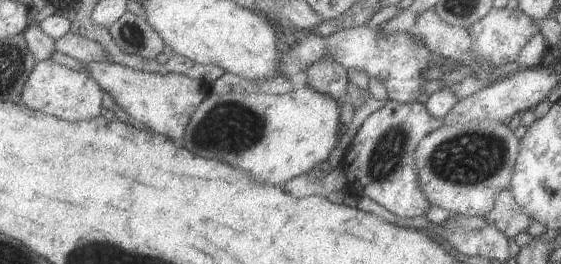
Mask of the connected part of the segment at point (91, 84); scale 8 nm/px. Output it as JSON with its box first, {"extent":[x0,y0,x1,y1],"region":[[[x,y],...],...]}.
{"extent":[24,59,104,122],"region":[[[50,59],[39,61],[36,70],[28,80],[27,89],[24,90],[24,104],[34,110],[54,114],[60,118],[68,118],[74,122],[98,118],[104,112],[104,91],[102,84],[92,75],[82,70],[73,70],[68,66],[59,64]]]}

